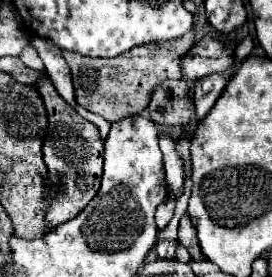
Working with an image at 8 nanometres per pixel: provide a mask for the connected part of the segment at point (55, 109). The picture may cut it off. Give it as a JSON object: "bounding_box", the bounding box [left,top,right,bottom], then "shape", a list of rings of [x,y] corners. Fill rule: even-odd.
{"bounding_box":[37,77,103,227],"shape":[[[47,77],[39,81],[37,89],[45,103],[47,119],[49,119],[47,137],[43,143],[43,159],[47,165],[49,183],[57,189],[53,193],[53,201],[45,211],[45,225],[57,227],[77,217],[85,209],[85,205],[95,197],[103,175],[103,141],[97,125],[79,117],[73,111],[73,107],[55,91],[53,83]]]}

